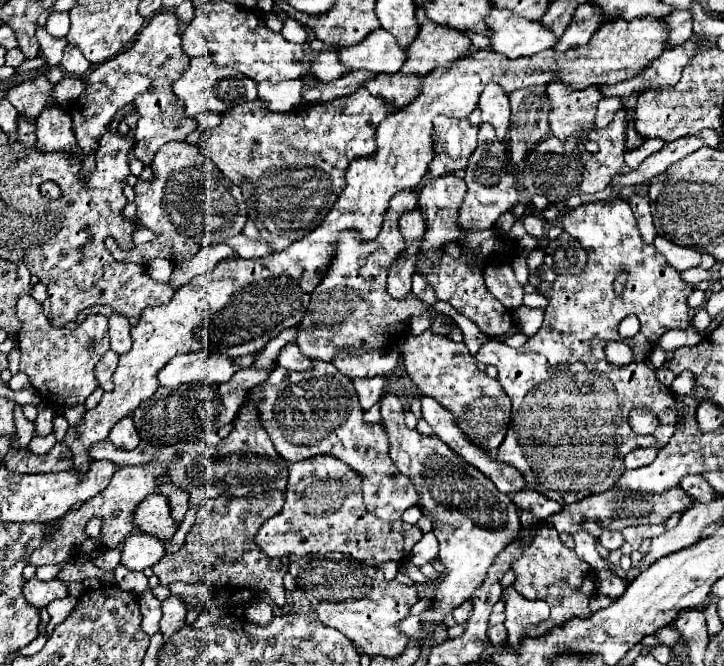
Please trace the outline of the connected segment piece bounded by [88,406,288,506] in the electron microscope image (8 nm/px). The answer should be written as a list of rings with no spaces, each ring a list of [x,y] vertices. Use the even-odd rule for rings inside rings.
[[[246,406],[238,420],[234,422],[234,430],[228,438],[220,440],[216,446],[208,446],[200,440],[180,442],[174,446],[156,446],[142,440],[134,450],[120,450],[110,440],[98,442],[90,448],[90,458],[94,460],[110,460],[116,466],[140,466],[150,462],[164,462],[168,466],[170,480],[190,494],[190,504],[196,506],[200,502],[218,498],[220,494],[236,494],[248,496],[262,490],[272,490],[272,486],[286,486],[288,482],[288,464],[274,450],[272,440],[260,430],[260,422],[256,422],[256,410]]]

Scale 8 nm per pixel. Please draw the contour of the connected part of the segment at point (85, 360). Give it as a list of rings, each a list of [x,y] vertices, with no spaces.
[[[24,296],[18,300],[16,314],[22,322],[22,328],[18,332],[18,344],[22,354],[20,372],[30,378],[34,390],[50,406],[60,404],[62,408],[70,408],[76,404],[84,404],[84,400],[98,388],[94,366],[110,348],[108,318],[88,316],[82,324],[78,324],[76,330],[54,328],[46,318],[42,306],[32,296]]]

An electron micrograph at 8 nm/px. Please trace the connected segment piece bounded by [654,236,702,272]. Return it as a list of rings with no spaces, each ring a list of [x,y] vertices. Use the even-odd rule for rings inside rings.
[[[656,236],[654,246],[656,246],[656,250],[660,250],[660,254],[664,254],[664,258],[668,258],[668,264],[672,264],[680,272],[686,268],[698,266],[702,262],[702,252],[698,252],[694,248],[682,248],[662,236]]]

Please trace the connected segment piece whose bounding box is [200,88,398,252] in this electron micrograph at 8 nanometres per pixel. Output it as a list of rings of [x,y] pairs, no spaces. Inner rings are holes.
[[[366,88],[322,104],[302,104],[302,110],[270,112],[260,106],[260,100],[238,104],[222,114],[222,124],[210,130],[200,140],[200,150],[242,188],[248,206],[248,218],[258,226],[260,236],[268,240],[274,250],[284,250],[292,242],[304,238],[314,226],[326,218],[346,186],[346,170],[352,160],[368,158],[376,152],[376,126],[398,108],[386,100],[372,96]]]

